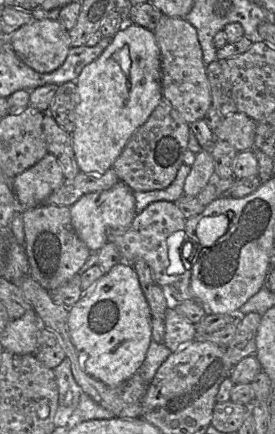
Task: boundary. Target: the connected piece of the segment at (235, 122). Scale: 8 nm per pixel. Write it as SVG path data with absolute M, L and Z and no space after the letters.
M235 112L221 119L219 125L212 130L214 138L232 145L238 152L251 150L255 139L256 122L244 113Z

